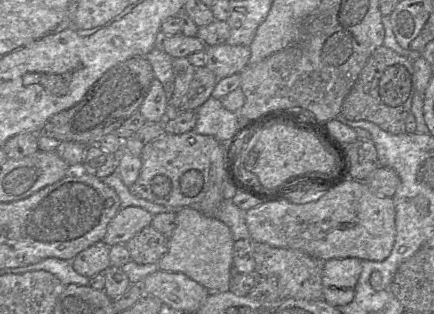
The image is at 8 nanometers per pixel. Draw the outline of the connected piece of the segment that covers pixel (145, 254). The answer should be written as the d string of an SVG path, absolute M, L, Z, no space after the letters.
M149 225L134 235L126 244L130 259L139 264L155 264L168 251L168 239Z

